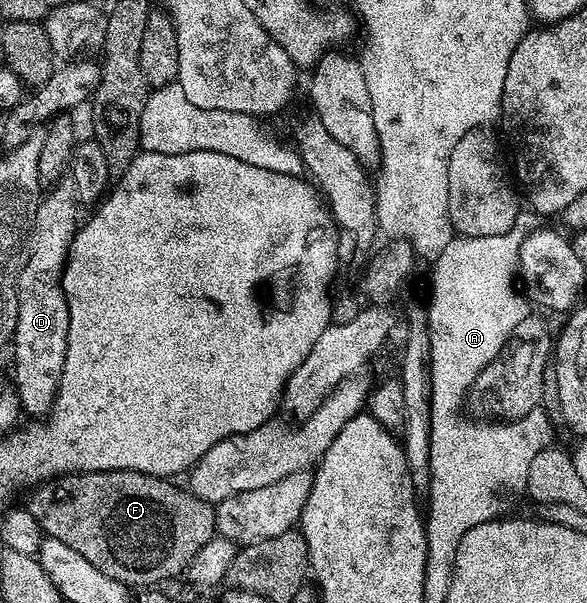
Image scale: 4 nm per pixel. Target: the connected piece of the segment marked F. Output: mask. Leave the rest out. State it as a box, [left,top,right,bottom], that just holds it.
[27,469,215,587]

